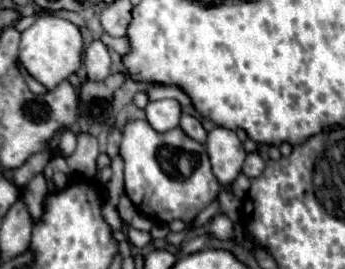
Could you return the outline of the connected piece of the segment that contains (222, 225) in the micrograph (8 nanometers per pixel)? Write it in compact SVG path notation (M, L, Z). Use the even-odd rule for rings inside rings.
M217 214L213 220L211 220L211 224L209 224L209 232L215 236L215 238L219 238L219 240L227 240L227 238L231 238L233 236L233 222L231 222L231 218L227 216L227 214Z

